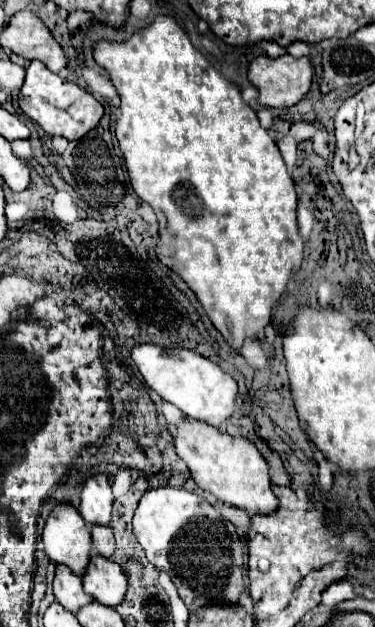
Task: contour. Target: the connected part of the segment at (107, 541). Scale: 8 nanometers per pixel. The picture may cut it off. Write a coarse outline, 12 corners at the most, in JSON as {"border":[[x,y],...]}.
{"border":[[92,525],[94,553],[110,557],[114,535],[106,525]]}

